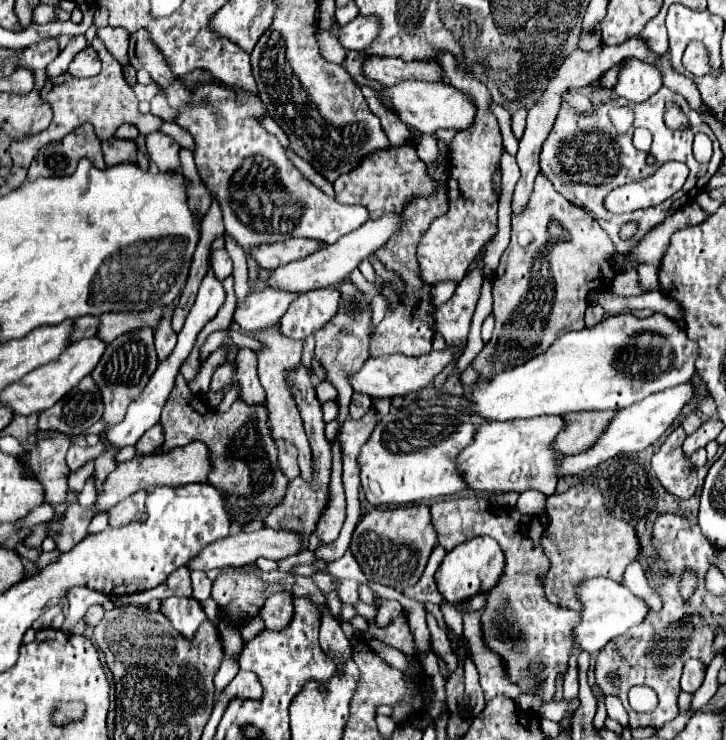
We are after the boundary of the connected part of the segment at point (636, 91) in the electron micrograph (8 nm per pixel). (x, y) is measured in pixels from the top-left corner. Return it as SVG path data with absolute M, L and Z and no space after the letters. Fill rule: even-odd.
M627 57L619 63L617 83L613 87L617 97L631 103L643 103L663 85L663 75L657 67L647 65L635 57Z

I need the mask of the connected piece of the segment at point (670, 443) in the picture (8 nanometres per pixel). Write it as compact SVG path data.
M677 427L653 455L651 467L667 493L673 493L679 499L689 499L697 489L697 473L693 463L683 457L683 439L683 427Z

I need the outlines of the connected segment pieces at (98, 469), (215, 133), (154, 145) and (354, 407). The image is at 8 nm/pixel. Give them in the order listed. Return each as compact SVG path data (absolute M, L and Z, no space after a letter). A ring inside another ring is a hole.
M107 445L105 451L95 459L95 473L93 473L93 483L95 483L95 489L101 491L103 489L103 483L105 483L105 477L117 467L117 453L119 449Z
M179 81L169 85L165 89L165 93L169 97L169 105L181 109L175 123L179 123L183 129L187 129L195 139L195 151L193 151L195 165L197 165L201 179L207 183L209 191L217 195L221 207L223 207L223 221L225 221L227 235L233 237L237 241L237 245L245 251L247 267L249 267L249 289L255 289L257 279L259 279L259 269L261 269L259 263L251 257L251 251L259 249L263 243L271 245L271 243L279 243L279 241L293 239L293 237L309 237L309 239L317 239L317 241L323 241L329 245L329 243L337 241L341 235L361 227L361 223L365 223L369 219L369 211L365 211L365 207L341 205L337 199L325 195L319 187L309 183L297 171L297 167L293 167L293 163L289 163L285 149L279 145L277 137L269 135L259 125L259 117L265 113L265 107L259 97L249 95L249 93L235 93L235 91L231 91L231 87L227 87L223 83L207 83L207 85L201 85L199 91L187 91ZM201 97L211 99L211 103L205 107L197 105L193 109L183 107L189 99L197 101Z
M153 131L147 135L147 155L161 171L177 171L179 163L179 145L175 139L167 137L161 131Z
M355 391L355 395L353 395L353 401L351 401L351 405L349 405L351 419L361 419L363 415L367 415L367 411L369 411L371 403L373 403L373 401L369 399L369 395L361 395L361 393L357 393L357 391ZM359 399L363 399L363 405L359 403Z

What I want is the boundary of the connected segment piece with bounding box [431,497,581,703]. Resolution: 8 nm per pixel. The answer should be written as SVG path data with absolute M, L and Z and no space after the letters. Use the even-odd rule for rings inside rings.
M477 497L441 499L431 505L431 519L433 527L437 527L437 539L447 551L479 535L493 537L505 551L507 565L501 575L501 583L493 593L489 593L481 613L485 641L493 651L497 651L497 655L505 659L505 663L509 663L509 675L513 675L513 683L529 687L529 679L545 679L545 691L541 691L541 697L545 703L549 703L555 693L555 677L569 665L573 629L581 623L581 615L577 611L557 607L545 597L543 579L549 571L549 559L539 543L539 529L533 529L531 535L531 521L525 519L517 509L509 511L495 507L487 499ZM519 527L525 527L525 533L519 533Z

